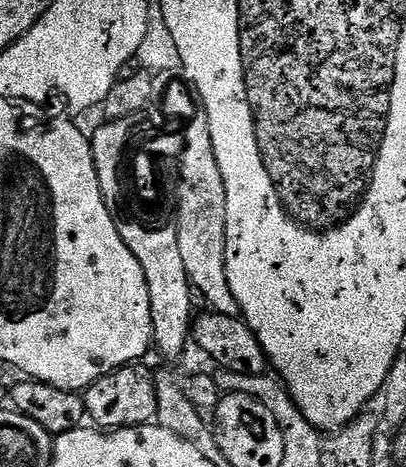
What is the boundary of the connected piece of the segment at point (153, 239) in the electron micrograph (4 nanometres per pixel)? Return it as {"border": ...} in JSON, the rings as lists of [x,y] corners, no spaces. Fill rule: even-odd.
{"border":[[[123,120],[102,122],[89,137],[90,149],[94,155],[96,174],[100,178],[100,190],[106,199],[108,210],[120,230],[120,238],[124,238],[124,246],[132,250],[136,262],[140,262],[140,270],[144,270],[144,278],[148,282],[148,298],[152,306],[152,341],[155,349],[159,348],[166,356],[178,356],[186,348],[186,340],[192,336],[192,311],[190,312],[190,296],[192,289],[190,279],[184,270],[184,257],[180,254],[178,232],[142,232],[135,224],[126,220],[126,212],[122,212],[118,200],[118,152],[122,152],[122,144],[126,144],[128,126]]]}

